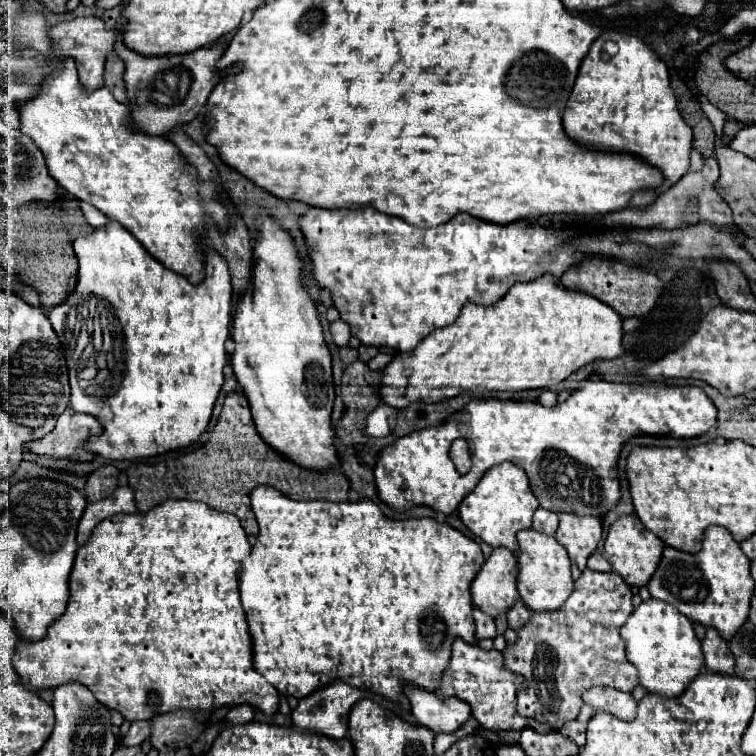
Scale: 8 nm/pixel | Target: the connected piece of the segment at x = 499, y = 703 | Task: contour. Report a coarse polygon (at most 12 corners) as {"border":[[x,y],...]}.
{"border":[[453,643],[439,697],[471,705],[489,731],[521,731],[523,677],[503,655]]}

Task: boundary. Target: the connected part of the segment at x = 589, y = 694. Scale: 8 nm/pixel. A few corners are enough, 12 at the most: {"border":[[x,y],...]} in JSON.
{"border":[[591,687],[583,701],[595,711],[633,721],[637,703],[631,693]]}

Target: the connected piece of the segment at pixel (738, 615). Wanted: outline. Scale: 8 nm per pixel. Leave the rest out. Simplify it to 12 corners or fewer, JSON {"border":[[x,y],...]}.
{"border":[[725,527],[665,547],[647,589],[729,641],[749,617],[751,561]]}

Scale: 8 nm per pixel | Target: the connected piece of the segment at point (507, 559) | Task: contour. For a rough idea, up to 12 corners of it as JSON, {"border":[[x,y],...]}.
{"border":[[493,549],[471,583],[491,619],[519,599],[517,557]]}

